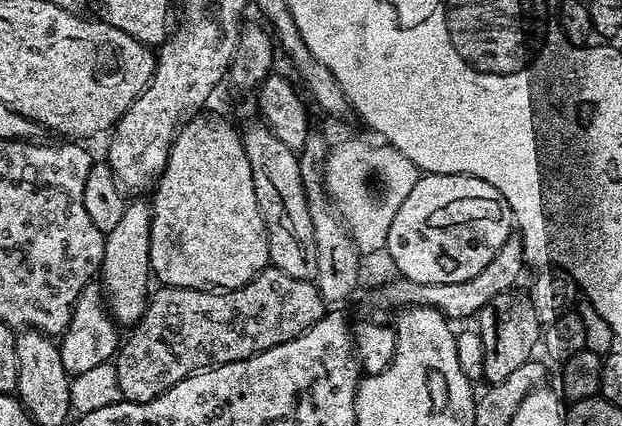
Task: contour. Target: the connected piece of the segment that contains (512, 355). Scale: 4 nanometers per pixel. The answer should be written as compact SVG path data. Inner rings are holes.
M510 291L497 295L497 299L489 299L485 307L477 314L477 328L481 335L481 347L483 348L483 381L496 385L501 383L512 371L517 371L521 363L532 360L531 353L541 341L541 326L537 319L537 311L533 311L533 303L526 292Z

